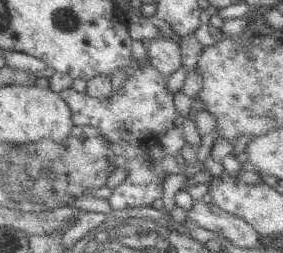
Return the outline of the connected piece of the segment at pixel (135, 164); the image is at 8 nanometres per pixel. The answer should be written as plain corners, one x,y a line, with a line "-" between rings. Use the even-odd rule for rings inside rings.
148,59
145,65
135,65
129,71
123,91
116,93
111,99
95,99
72,88
60,93
73,108
77,126
99,128
112,143
118,143
125,151
130,174
127,181
116,187
109,198
113,211
152,206
165,195
167,175
183,173
187,168
185,157
181,154
171,155
162,142
162,135
185,123
185,117
176,106
175,94
167,91
168,81
169,76
161,75
161,71

